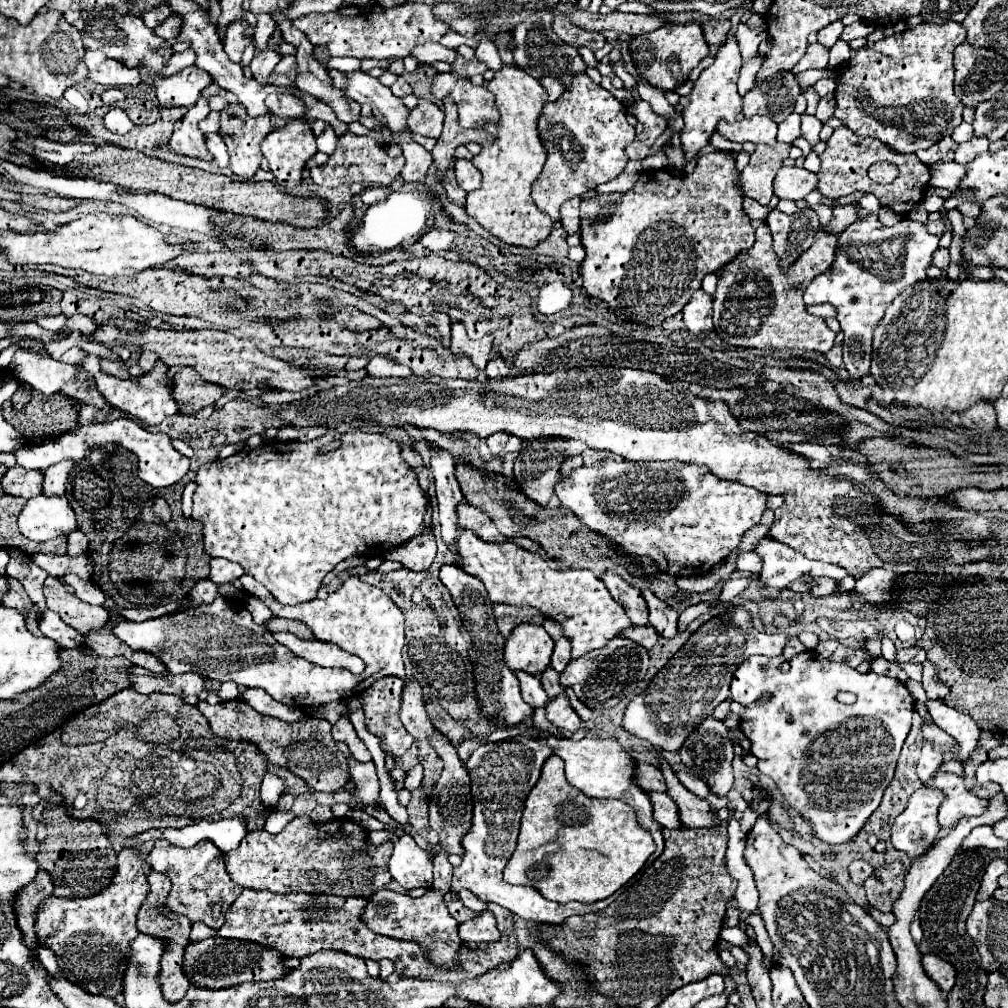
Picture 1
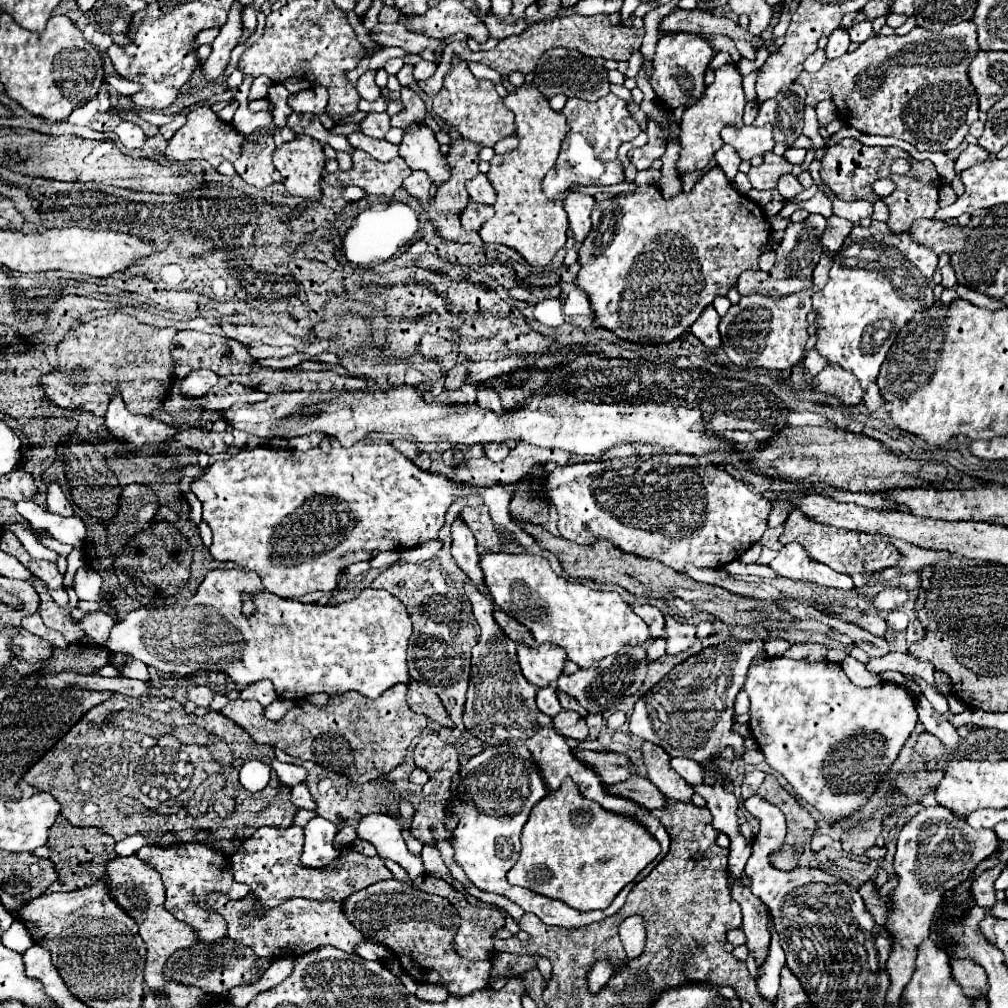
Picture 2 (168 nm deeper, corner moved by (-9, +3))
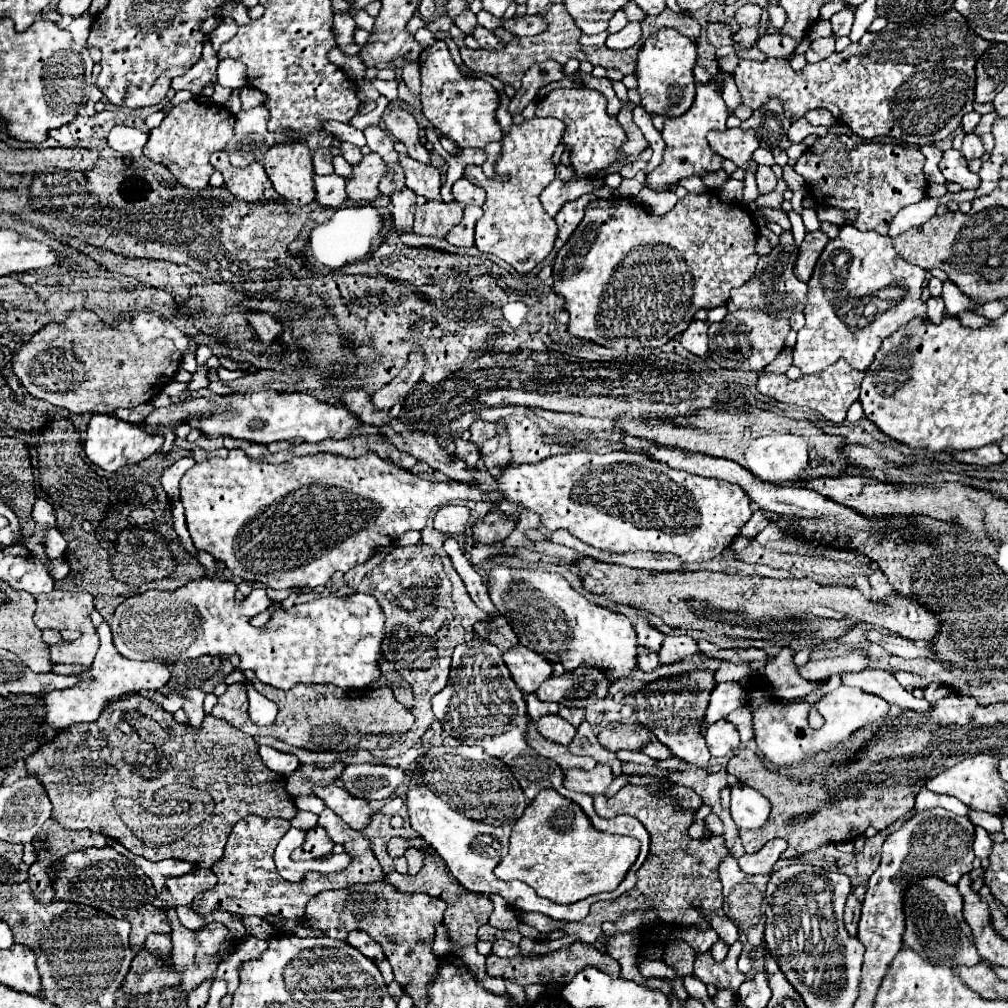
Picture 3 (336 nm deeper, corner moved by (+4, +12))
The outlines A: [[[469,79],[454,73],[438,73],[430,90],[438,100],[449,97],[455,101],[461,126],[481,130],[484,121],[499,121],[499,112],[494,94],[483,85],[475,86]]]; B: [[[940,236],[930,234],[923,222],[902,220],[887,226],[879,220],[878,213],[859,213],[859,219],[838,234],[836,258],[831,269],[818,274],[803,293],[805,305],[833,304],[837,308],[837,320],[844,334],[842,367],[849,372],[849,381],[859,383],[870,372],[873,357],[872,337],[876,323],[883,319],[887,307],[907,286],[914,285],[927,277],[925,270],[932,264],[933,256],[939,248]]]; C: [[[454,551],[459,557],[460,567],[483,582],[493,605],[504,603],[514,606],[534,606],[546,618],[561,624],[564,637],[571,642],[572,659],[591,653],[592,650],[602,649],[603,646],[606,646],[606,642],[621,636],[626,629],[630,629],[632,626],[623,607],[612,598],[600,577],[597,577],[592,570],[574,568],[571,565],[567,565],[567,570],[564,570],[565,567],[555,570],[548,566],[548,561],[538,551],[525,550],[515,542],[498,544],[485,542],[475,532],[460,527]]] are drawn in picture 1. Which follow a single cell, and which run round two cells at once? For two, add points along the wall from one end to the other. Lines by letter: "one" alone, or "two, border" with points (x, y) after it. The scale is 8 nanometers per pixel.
A: one
B: one
C: one

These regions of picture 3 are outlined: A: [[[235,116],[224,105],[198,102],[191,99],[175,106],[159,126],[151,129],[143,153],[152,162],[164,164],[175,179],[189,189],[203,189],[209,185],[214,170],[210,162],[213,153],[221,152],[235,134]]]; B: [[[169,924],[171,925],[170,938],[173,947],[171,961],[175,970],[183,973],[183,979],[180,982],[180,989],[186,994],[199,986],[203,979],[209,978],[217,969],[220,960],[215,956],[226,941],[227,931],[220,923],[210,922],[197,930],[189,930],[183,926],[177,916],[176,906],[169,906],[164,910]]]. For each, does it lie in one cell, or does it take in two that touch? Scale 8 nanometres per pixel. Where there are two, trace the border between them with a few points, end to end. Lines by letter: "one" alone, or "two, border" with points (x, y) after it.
A: one
B: one

